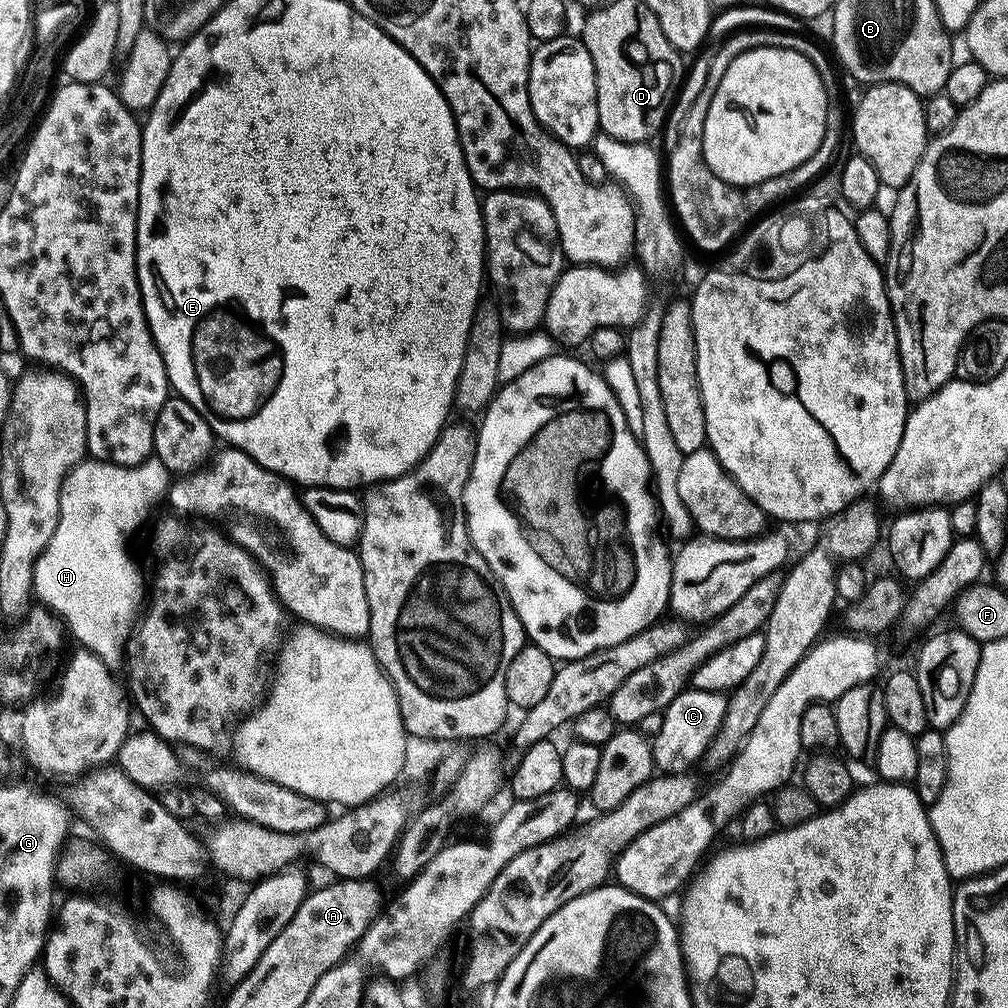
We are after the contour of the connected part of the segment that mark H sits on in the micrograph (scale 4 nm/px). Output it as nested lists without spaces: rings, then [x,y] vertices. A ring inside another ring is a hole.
[[[153,454],[134,466],[118,466],[105,460],[85,458],[68,471],[68,477],[60,488],[60,521],[54,530],[54,538],[50,538],[34,566],[34,596],[43,607],[60,617],[71,639],[73,636],[81,649],[91,651],[103,664],[116,666],[119,660],[121,663],[125,659],[130,633],[146,600],[146,580],[144,584],[139,566],[128,553],[128,535],[147,522],[152,504],[159,500],[161,503],[169,487],[168,468]]]

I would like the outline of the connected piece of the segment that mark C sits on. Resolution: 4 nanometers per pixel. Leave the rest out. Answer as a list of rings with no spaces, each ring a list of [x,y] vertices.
[[[689,687],[680,692],[674,702],[665,708],[659,717],[660,729],[656,737],[651,737],[652,762],[655,771],[660,774],[684,774],[692,763],[699,761],[710,742],[718,734],[718,726],[722,726],[722,718],[728,705],[725,693],[707,692]]]

